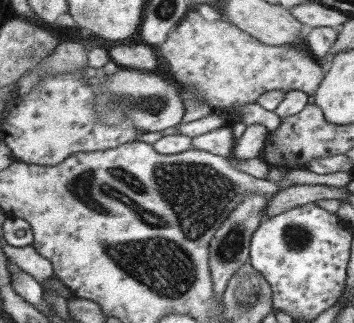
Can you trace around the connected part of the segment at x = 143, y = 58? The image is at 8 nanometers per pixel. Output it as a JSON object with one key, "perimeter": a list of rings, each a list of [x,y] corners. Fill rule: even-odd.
{"perimeter":[[[146,44],[121,45],[108,52],[110,61],[117,67],[130,68],[140,72],[156,70],[156,60],[151,46]]]}

